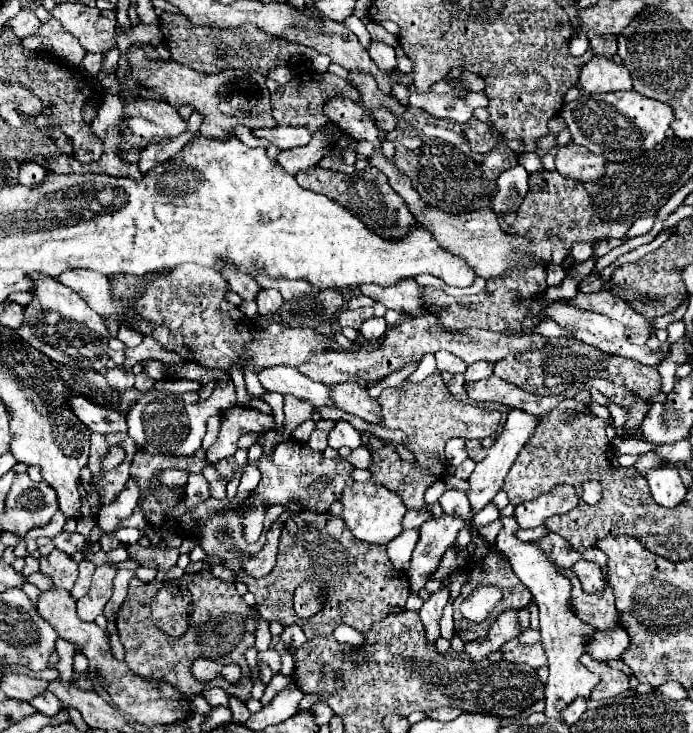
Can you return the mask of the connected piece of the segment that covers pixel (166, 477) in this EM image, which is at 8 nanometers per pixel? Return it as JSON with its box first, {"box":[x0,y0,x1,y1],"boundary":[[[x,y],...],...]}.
{"box":[160,469,189,488],"boundary":[[[168,469],[160,476],[161,484],[169,488],[184,488],[187,484],[189,473],[178,469]]]}

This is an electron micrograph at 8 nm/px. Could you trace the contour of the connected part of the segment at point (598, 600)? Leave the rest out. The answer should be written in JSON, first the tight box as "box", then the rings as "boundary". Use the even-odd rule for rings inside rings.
{"box":[557,566,619,628],"boundary":[[[557,566],[557,572],[561,572],[571,580],[569,606],[573,606],[573,612],[577,614],[577,618],[581,618],[585,624],[593,628],[611,628],[619,620],[611,586],[607,586],[601,594],[587,594],[581,590],[577,576],[573,576],[569,568]]]}

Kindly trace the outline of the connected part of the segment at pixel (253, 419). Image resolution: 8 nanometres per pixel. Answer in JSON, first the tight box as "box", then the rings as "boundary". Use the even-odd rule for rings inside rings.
{"box":[207,404,275,464],"boundary":[[[239,404],[223,412],[221,420],[217,444],[207,450],[207,460],[211,464],[231,458],[238,450],[238,441],[243,434],[252,430],[265,432],[275,426],[272,415]]]}

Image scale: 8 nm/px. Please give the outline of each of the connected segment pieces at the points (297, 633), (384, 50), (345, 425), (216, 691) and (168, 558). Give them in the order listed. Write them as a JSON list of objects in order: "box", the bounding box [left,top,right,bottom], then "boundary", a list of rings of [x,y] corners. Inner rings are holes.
[{"box":[281,624,307,648],"boundary":[[[293,624],[293,626],[285,626],[285,632],[281,634],[281,640],[285,642],[287,648],[299,648],[301,644],[307,642],[303,630],[301,630],[297,624]]]},{"box":[369,42,397,72],"boundary":[[[371,42],[369,56],[375,60],[375,64],[377,64],[377,68],[381,68],[381,72],[397,72],[395,50],[391,46],[387,46],[385,42]]]},{"box":[327,420,361,450],"boundary":[[[345,420],[335,422],[335,426],[329,432],[327,440],[329,440],[329,446],[335,448],[335,450],[341,448],[341,446],[349,446],[351,450],[355,450],[355,448],[361,446],[361,434],[349,422],[345,422]]]},{"box":[202,687,229,707],"boundary":[[[219,687],[205,689],[202,695],[212,707],[229,707],[229,697],[226,692]]]},{"box":[125,544,180,571],"boundary":[[[125,544],[125,548],[129,550],[129,558],[137,560],[144,567],[164,571],[175,566],[175,562],[177,562],[180,555],[179,549],[167,548],[163,551],[153,547],[143,548],[139,544]]]}]

